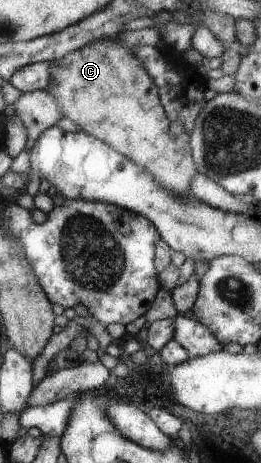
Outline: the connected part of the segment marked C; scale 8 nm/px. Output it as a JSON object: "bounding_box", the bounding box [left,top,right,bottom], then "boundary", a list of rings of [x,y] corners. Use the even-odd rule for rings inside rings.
{"bounding_box":[47,35,200,194],"boundary":[[[118,35],[112,39],[96,40],[59,60],[53,60],[53,83],[47,92],[59,101],[64,117],[80,125],[84,130],[82,132],[96,139],[104,139],[104,143],[110,143],[116,151],[134,160],[140,167],[145,167],[164,187],[179,194],[192,194],[189,191],[192,178],[200,172],[195,163],[193,149],[188,141],[170,135],[169,127],[172,121],[168,119],[166,108],[159,98],[155,80],[151,78],[143,62],[130,48],[120,44],[117,37]]]}

